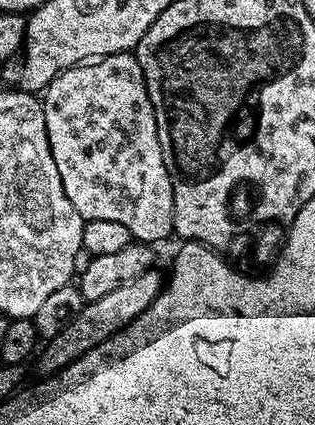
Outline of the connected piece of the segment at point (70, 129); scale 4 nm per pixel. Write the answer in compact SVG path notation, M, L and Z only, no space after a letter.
M131 52L127 53L111 53L109 57L93 59L87 63L72 65L68 69L63 69L53 81L48 84L47 89L42 93L42 104L44 106L44 118L46 119L46 135L50 143L50 151L54 155L54 167L58 167L58 175L62 175L62 187L66 191L66 199L70 199L70 203L74 203L74 211L78 211L78 215L83 217L85 221L93 221L94 219L110 219L114 223L122 223L122 227L126 227L126 231L132 233L133 238L140 243L157 243L156 241L164 241L167 237L173 236L172 231L172 212L174 211L174 191L170 183L170 171L166 171L166 159L162 159L162 143L158 143L158 127L156 126L156 116L154 115L154 107L150 103L150 95L146 91L146 83L142 75L142 67L138 63L138 59Z

